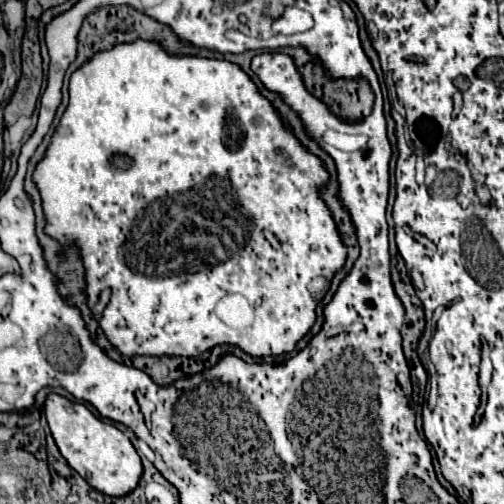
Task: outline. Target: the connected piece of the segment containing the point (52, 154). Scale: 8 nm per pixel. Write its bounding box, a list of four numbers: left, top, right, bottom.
[32,37,348,359]

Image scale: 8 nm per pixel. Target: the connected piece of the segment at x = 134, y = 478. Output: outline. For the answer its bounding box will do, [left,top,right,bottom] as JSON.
[44,393,142,497]

